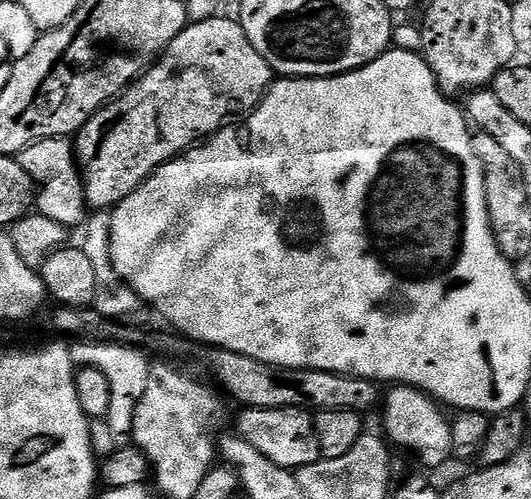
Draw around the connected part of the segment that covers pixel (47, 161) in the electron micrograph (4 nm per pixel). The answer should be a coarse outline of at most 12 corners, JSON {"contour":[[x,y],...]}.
{"contour":[[44,137],[17,155],[37,209],[82,226],[87,193],[72,142]]}

